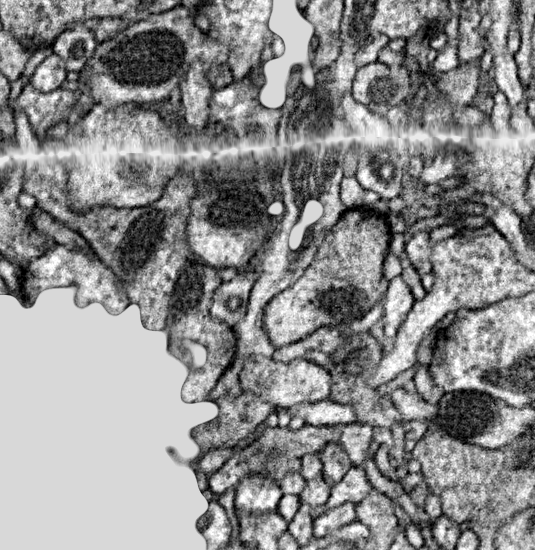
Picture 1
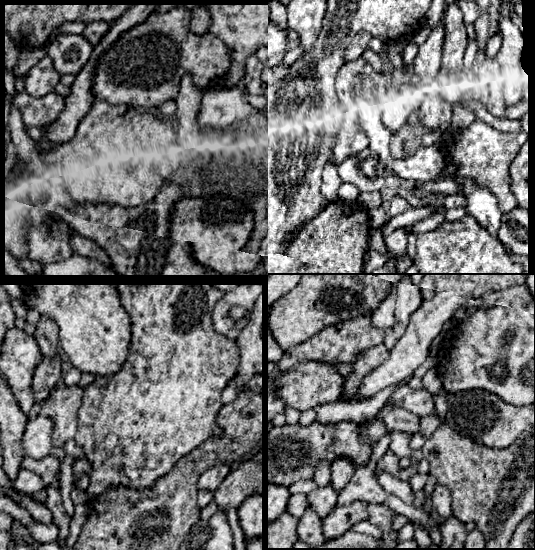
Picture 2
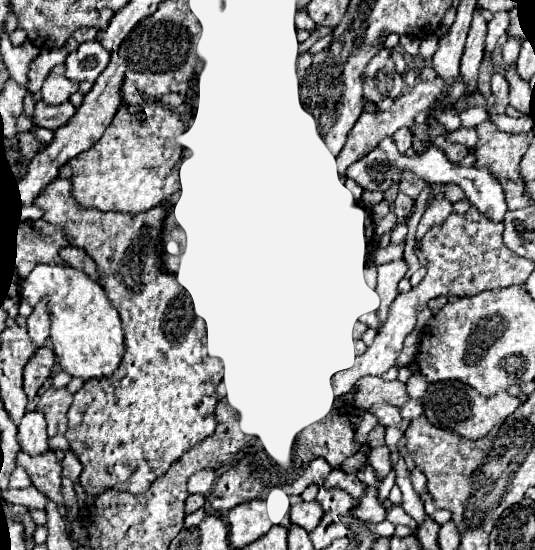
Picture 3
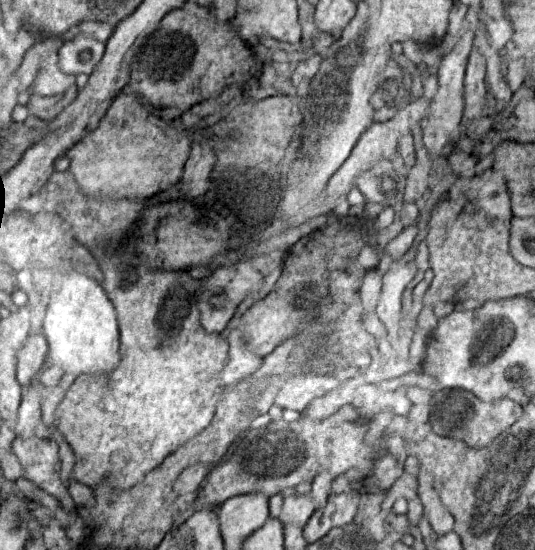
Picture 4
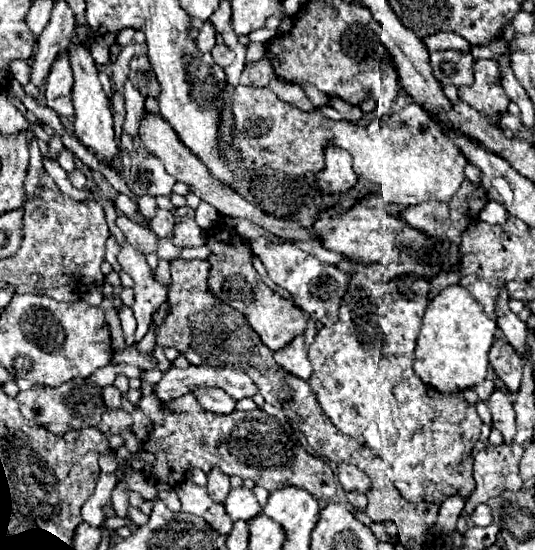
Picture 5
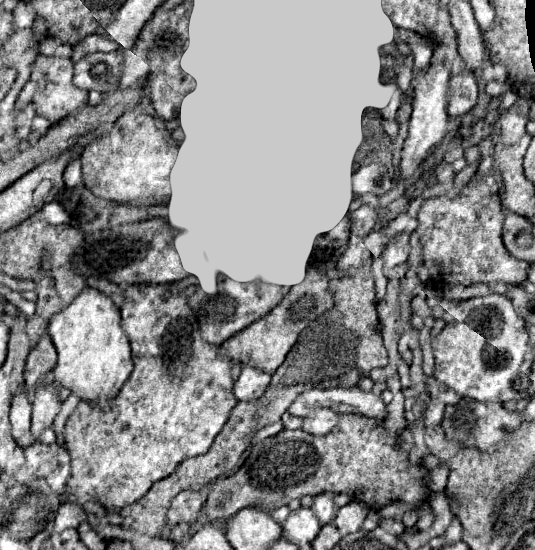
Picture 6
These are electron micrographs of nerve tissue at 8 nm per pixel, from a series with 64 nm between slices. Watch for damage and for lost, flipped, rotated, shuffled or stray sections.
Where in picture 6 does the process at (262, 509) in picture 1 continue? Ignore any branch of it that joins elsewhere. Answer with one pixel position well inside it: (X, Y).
(254, 533)

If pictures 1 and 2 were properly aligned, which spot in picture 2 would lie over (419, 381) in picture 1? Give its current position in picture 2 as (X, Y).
(428, 381)

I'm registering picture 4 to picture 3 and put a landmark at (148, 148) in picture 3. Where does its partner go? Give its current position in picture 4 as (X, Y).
(143, 139)

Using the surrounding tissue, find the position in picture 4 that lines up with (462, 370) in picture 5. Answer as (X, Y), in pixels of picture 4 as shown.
(72, 361)

